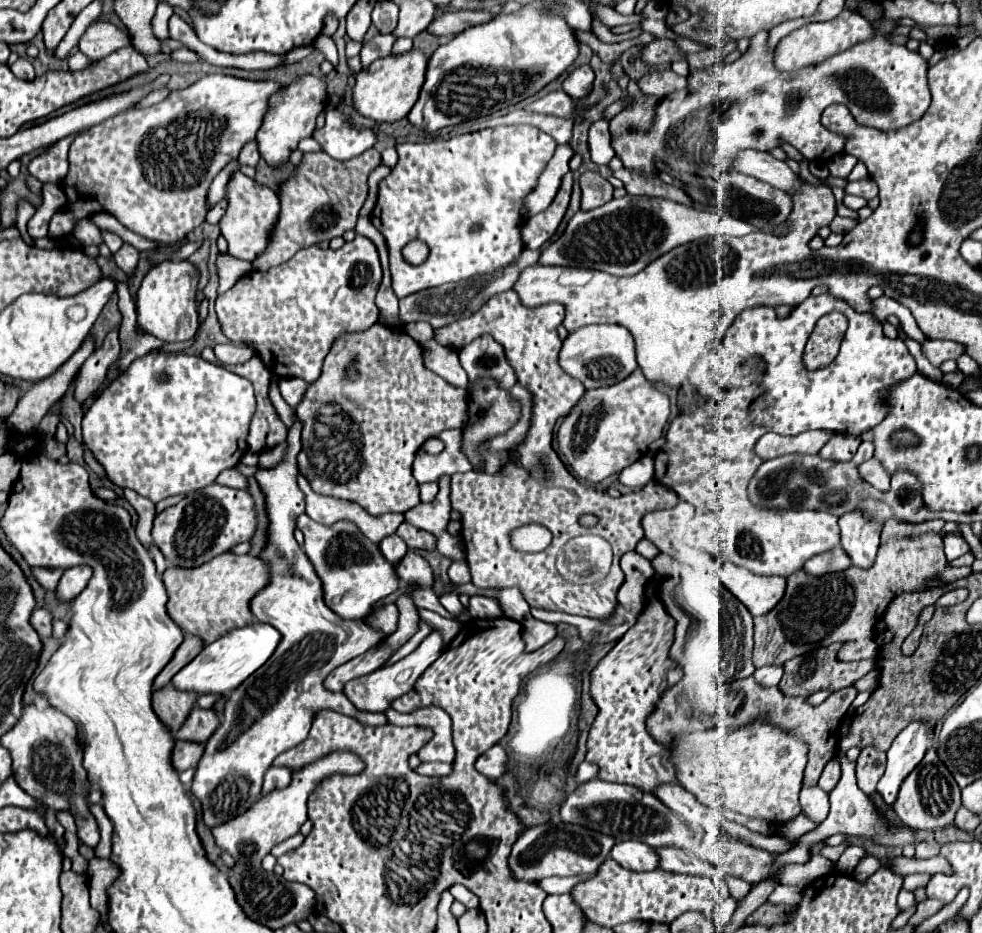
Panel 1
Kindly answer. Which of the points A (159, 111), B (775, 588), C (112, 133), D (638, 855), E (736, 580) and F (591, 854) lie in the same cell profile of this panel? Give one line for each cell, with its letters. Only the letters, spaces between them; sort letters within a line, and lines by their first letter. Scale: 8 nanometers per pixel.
A C
B E
D
F

